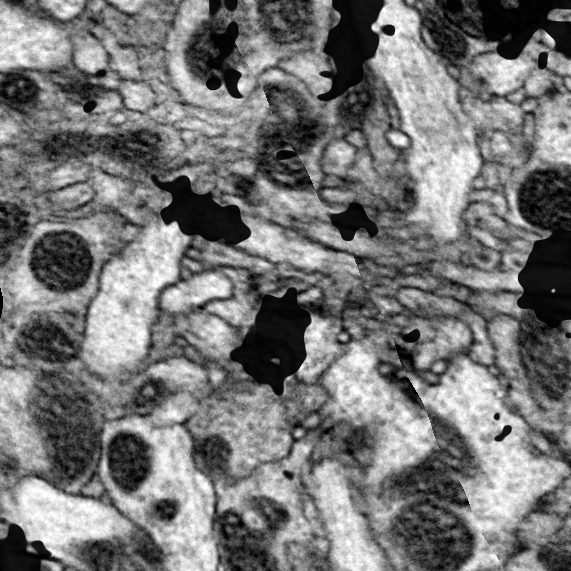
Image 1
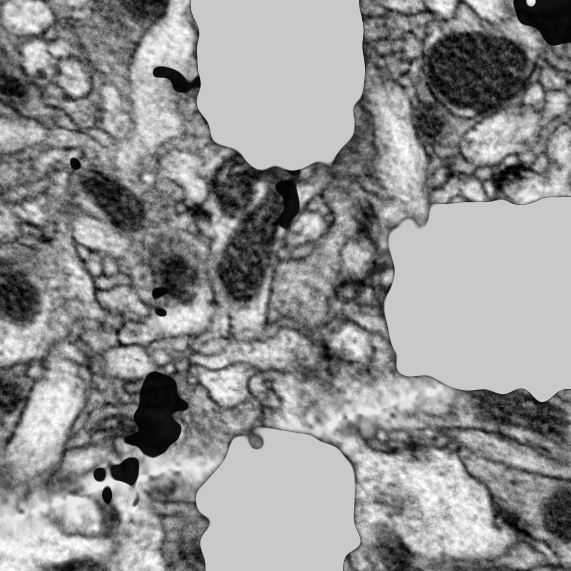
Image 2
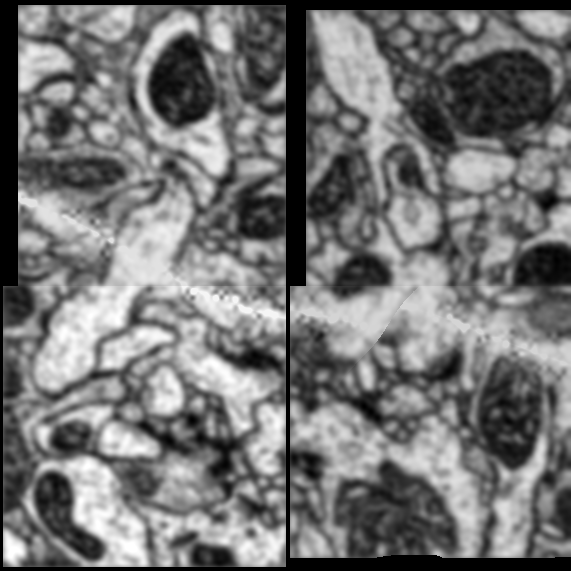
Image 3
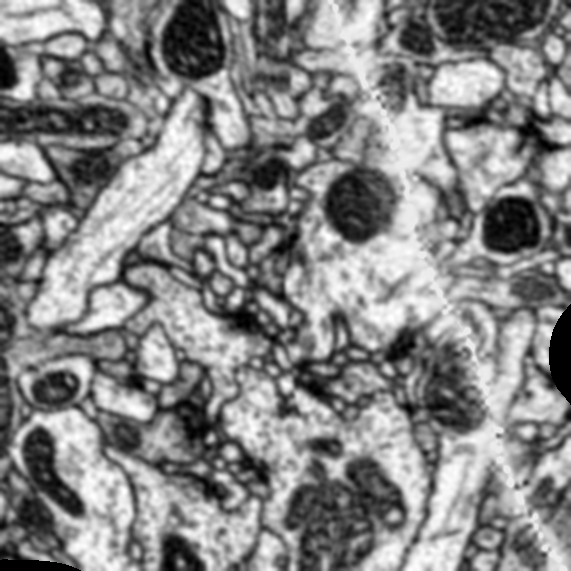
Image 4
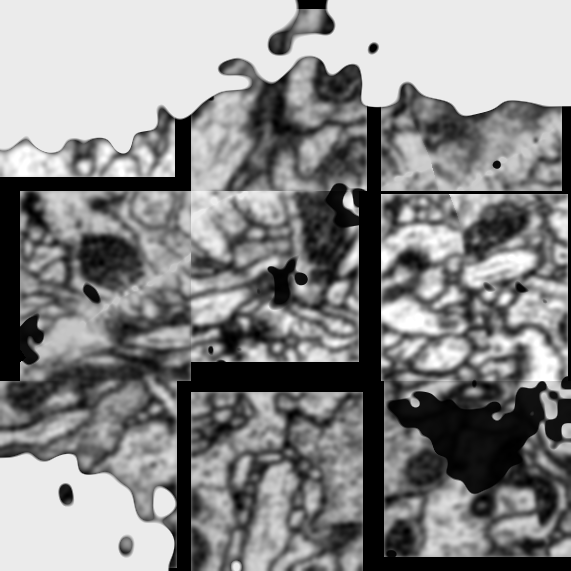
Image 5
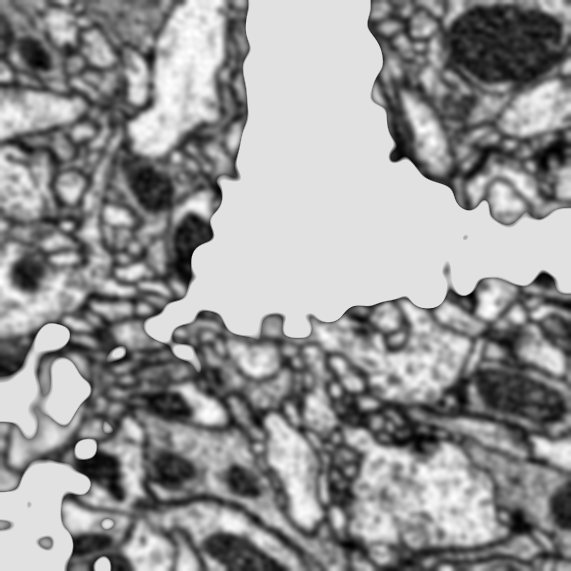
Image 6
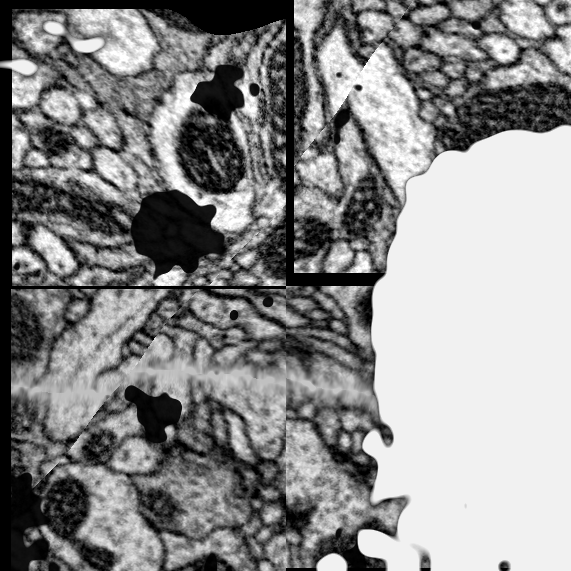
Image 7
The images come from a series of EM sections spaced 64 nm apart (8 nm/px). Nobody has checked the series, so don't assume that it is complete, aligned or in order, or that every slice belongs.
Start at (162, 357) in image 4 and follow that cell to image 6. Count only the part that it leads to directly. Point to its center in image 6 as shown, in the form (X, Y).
(133, 335)

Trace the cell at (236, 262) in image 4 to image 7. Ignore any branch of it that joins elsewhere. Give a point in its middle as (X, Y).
(235, 335)

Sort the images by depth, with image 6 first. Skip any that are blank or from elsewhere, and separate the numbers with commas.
6, 2, 5, 1, 7, 3, 4

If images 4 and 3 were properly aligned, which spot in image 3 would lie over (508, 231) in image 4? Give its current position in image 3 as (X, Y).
(541, 280)

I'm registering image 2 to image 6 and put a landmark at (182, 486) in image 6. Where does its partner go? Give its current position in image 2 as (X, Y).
(175, 497)

